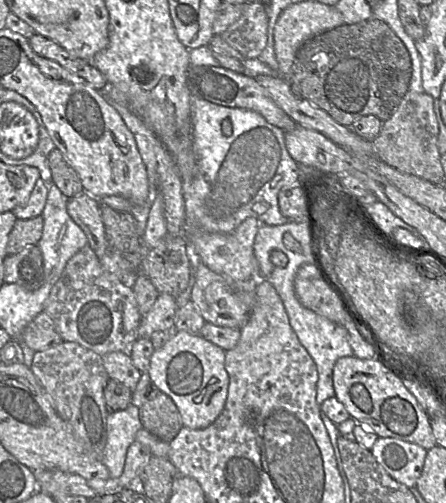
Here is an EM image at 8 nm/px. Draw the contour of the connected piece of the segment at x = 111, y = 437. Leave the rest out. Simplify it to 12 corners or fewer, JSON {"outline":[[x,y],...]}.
{"outline":[[139,407],[108,413],[101,462],[122,476],[127,450],[141,428]]}

